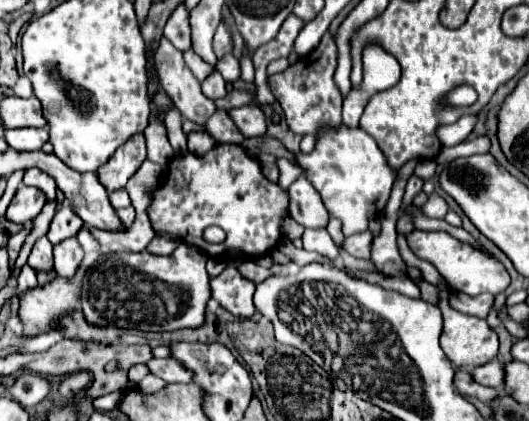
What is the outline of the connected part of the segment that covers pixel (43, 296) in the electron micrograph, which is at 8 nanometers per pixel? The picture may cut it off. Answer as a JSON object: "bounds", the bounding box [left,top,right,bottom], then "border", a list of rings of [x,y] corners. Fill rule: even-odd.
{"bounds":[20,267,82,335],"border":[[[82,267],[74,279],[56,277],[44,287],[26,291],[20,301],[20,321],[24,325],[24,335],[40,335],[54,329],[54,321],[64,313],[72,311],[76,305],[76,291],[82,283]]]}

